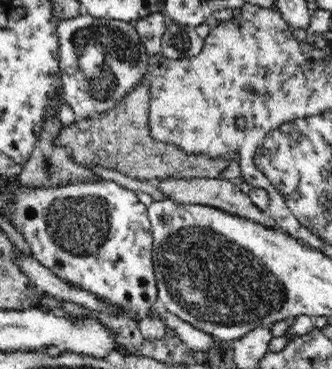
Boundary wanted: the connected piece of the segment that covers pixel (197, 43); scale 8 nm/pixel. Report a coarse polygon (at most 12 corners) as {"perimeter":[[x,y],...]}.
{"perimeter":[[169,22],[161,54],[196,57],[204,47],[194,27]]}

